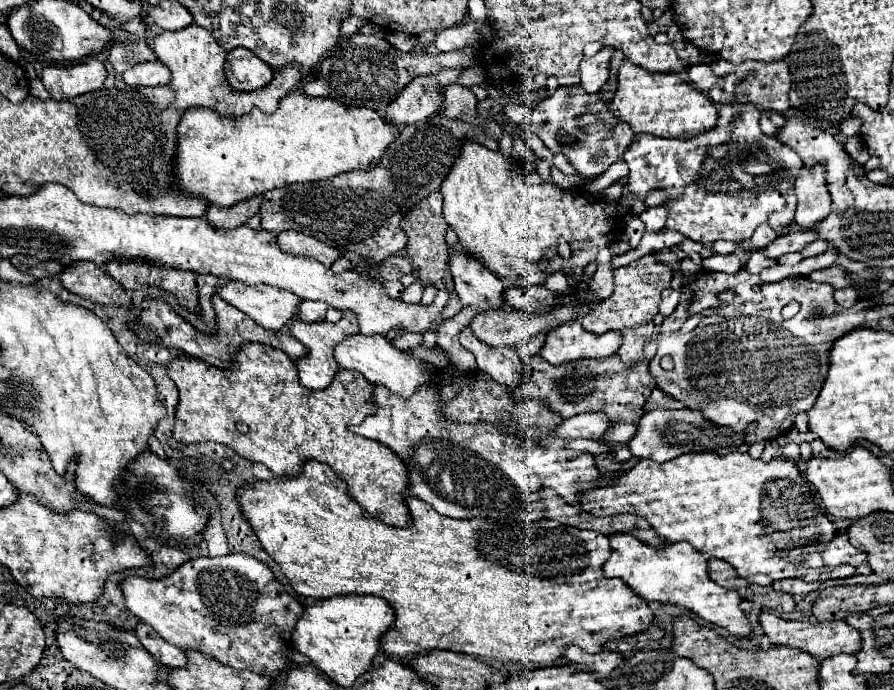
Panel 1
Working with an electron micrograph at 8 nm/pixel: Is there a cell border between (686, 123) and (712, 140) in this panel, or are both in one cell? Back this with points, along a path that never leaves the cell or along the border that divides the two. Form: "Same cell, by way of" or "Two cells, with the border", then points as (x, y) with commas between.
Two cells, with the border (636, 134), (644, 133), (665, 139), (680, 140), (696, 137), (707, 131), (712, 131), (717, 126), (718, 106)

